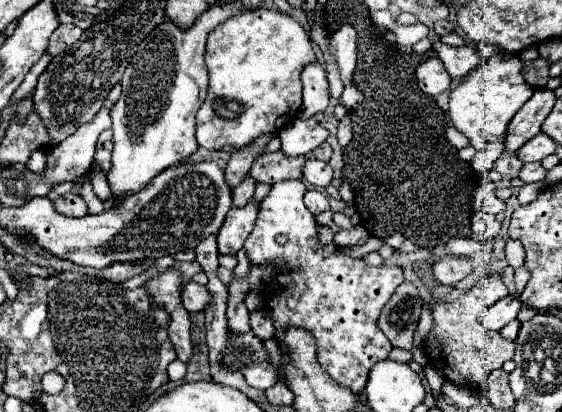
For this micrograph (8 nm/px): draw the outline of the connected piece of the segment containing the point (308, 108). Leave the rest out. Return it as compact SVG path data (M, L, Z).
M321 60L303 66L301 82L303 82L303 108L299 112L299 118L311 118L317 112L323 112L329 104L329 92L327 92L329 84Z

